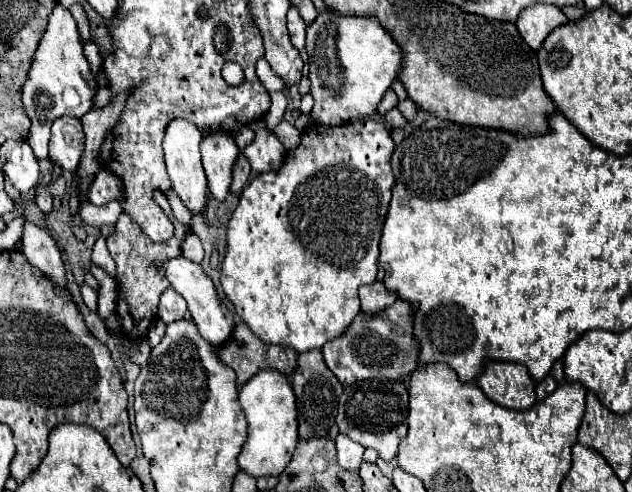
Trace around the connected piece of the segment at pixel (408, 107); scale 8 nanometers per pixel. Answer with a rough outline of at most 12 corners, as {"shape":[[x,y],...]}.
{"shape":[[411,99],[401,101],[397,109],[407,121],[413,121],[417,107]]}

